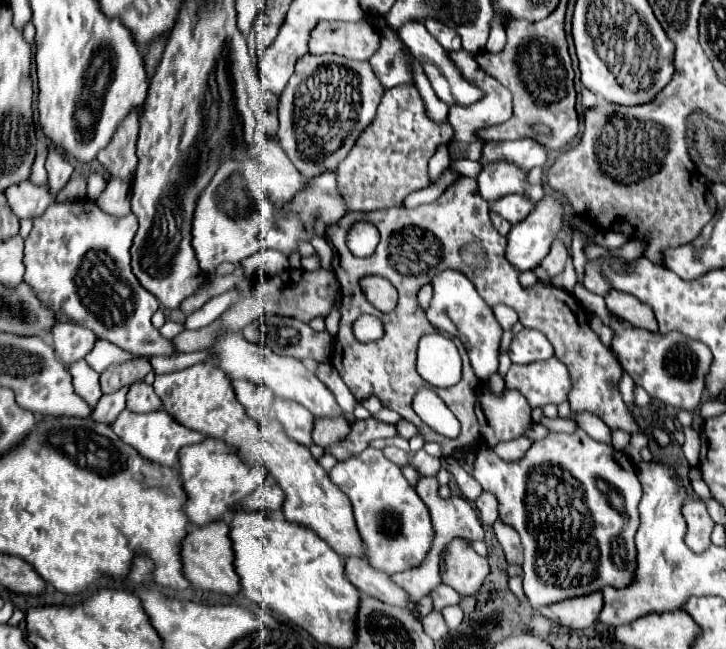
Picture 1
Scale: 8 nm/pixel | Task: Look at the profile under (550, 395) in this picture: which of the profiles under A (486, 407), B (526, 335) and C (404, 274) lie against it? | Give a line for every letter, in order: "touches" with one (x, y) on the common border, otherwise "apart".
A: touches (522, 394)
B: touches (533, 362)
C: touches (568, 374)

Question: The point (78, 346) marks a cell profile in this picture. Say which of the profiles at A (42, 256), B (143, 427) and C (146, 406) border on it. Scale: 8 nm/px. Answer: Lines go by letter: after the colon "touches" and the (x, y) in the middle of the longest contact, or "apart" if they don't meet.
A: touches (79, 324)
B: apart
C: apart

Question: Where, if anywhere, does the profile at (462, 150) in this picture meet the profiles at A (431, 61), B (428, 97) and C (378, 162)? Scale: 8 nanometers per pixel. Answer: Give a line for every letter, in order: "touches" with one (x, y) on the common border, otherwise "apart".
A: touches (466, 80)
B: touches (448, 112)
C: touches (452, 131)

